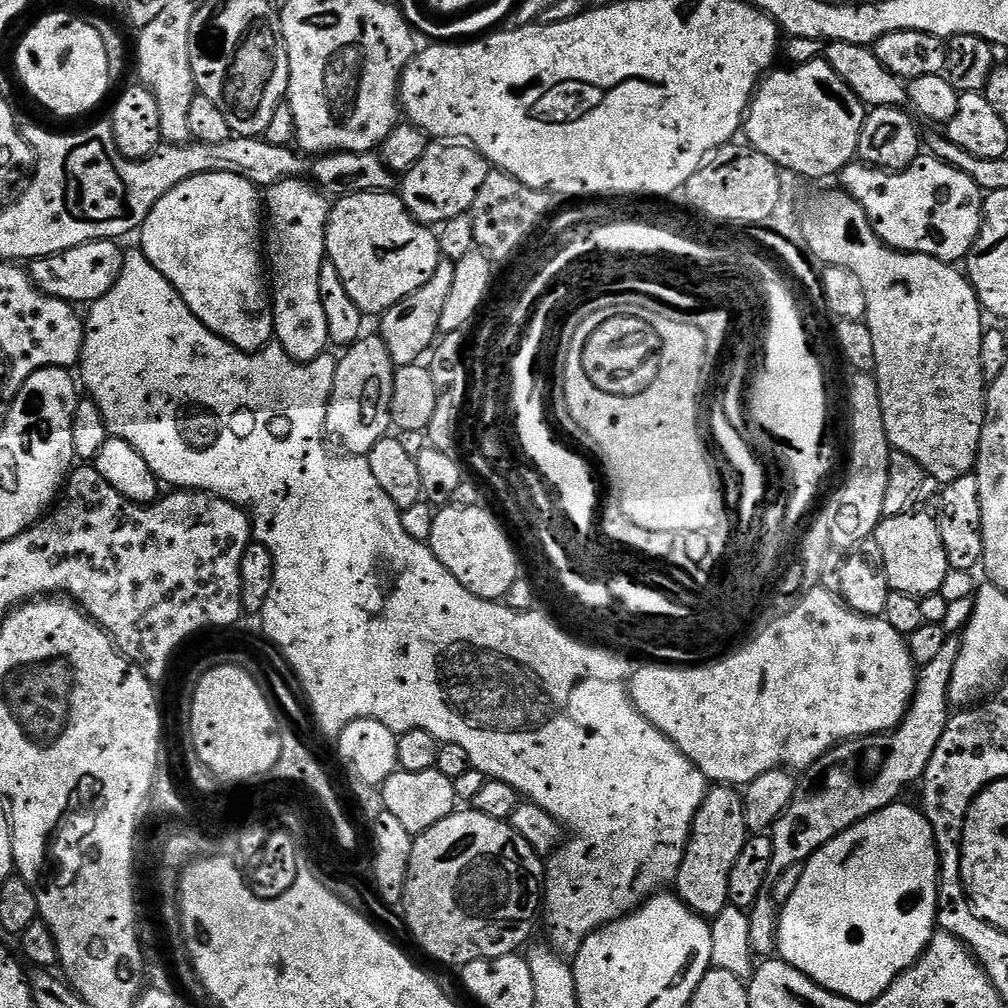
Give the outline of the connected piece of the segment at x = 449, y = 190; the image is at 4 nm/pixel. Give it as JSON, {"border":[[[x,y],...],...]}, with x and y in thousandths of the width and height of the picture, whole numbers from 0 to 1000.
{"border":[[[429,141],[426,142],[423,153],[419,153],[419,157],[415,157],[413,164],[406,171],[400,172],[395,193],[404,204],[405,210],[416,222],[438,224],[443,218],[463,214],[467,211],[470,196],[474,196],[474,188],[478,188],[478,181],[482,181],[485,170],[484,160],[467,143],[463,141]]]}

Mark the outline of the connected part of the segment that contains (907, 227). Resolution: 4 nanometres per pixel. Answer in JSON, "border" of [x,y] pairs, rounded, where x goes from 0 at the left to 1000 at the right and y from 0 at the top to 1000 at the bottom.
{"border":[[[914,153],[901,167],[878,169],[862,165],[856,161],[846,161],[833,172],[832,186],[842,190],[859,208],[865,226],[877,242],[890,246],[893,250],[910,250],[916,254],[925,254],[928,258],[938,260],[955,259],[972,231],[972,222],[976,219],[976,196],[966,177],[958,177],[954,169],[946,169],[930,155]]]}

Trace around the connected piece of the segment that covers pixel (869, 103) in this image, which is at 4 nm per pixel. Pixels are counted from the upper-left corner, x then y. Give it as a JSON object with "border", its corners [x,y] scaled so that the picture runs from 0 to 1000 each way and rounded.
{"border":[[[793,38],[783,39],[781,44],[782,56],[786,59],[783,61],[787,64],[802,63],[806,60],[818,60],[827,69],[827,73],[831,73],[831,77],[835,77],[835,81],[839,81],[839,85],[843,85],[843,89],[847,89],[847,93],[851,93],[853,100],[862,108],[875,105],[895,108],[902,106],[900,82],[883,69],[879,69],[879,65],[871,62],[869,53],[864,47],[834,40],[796,40]]]}

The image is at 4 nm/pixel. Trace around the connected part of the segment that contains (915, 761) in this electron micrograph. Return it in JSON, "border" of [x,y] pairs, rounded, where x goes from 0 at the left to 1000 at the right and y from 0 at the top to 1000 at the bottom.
{"border":[[[938,634],[933,648],[912,664],[905,697],[901,699],[901,706],[890,722],[867,730],[852,730],[849,734],[836,735],[806,759],[804,763],[806,779],[803,780],[802,787],[799,790],[798,787],[791,789],[790,793],[786,795],[786,799],[770,813],[770,816],[764,822],[768,839],[767,866],[773,867],[790,861],[795,855],[800,855],[813,841],[822,837],[826,831],[838,825],[840,821],[845,821],[850,815],[875,804],[881,798],[890,797],[896,791],[893,789],[896,788],[897,782],[903,781],[908,774],[910,777],[916,771],[919,760],[940,719],[942,675],[946,669],[946,661],[950,657],[951,648],[952,635]]]}

